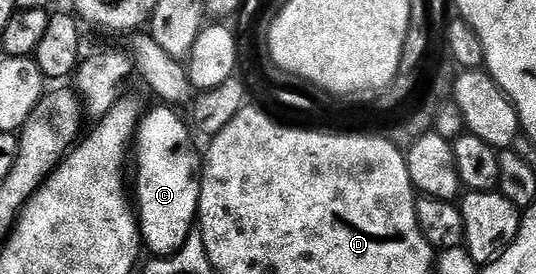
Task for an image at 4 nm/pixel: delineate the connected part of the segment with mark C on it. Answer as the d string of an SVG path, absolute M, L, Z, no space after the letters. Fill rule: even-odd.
M158 104L158 107L154 111L147 113L145 117L141 119L140 127L136 135L136 154L138 150L138 198L136 194L136 213L138 215L138 221L140 223L140 229L142 231L142 240L147 251L151 250L151 255L154 256L174 256L177 255L177 250L185 244L190 238L190 230L195 229L196 219L198 217L198 193L202 187L202 180L200 177L200 150L194 147L194 142L190 139L190 134L192 135L192 130L189 125L184 121L182 123L182 118L177 114L177 109L171 108L166 104Z

